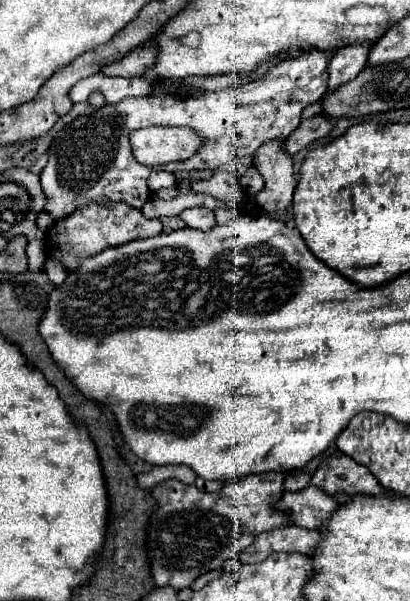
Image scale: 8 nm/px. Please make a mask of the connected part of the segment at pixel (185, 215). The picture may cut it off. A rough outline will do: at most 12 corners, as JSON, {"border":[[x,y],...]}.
{"border":[[188,208],[180,214],[188,228],[202,232],[216,226],[208,208]]}

